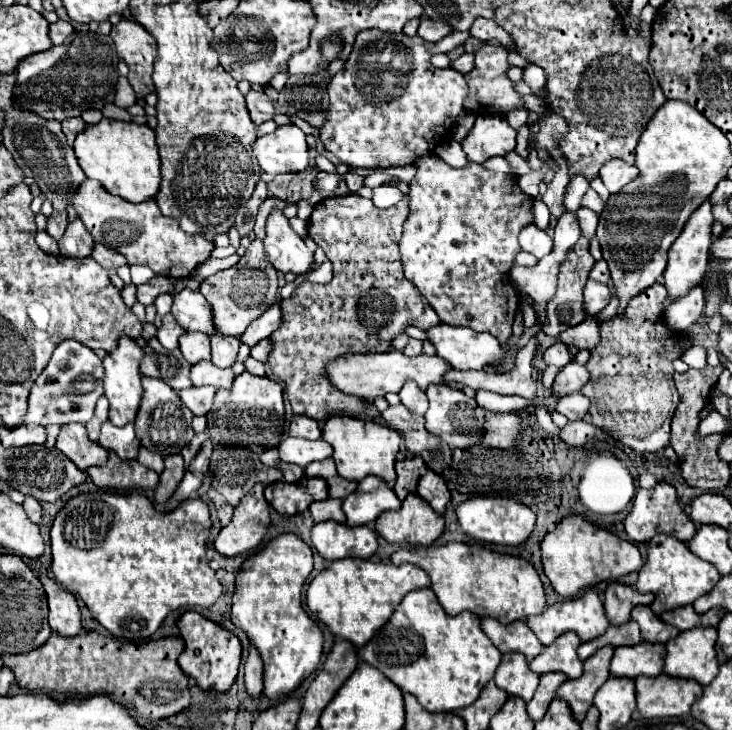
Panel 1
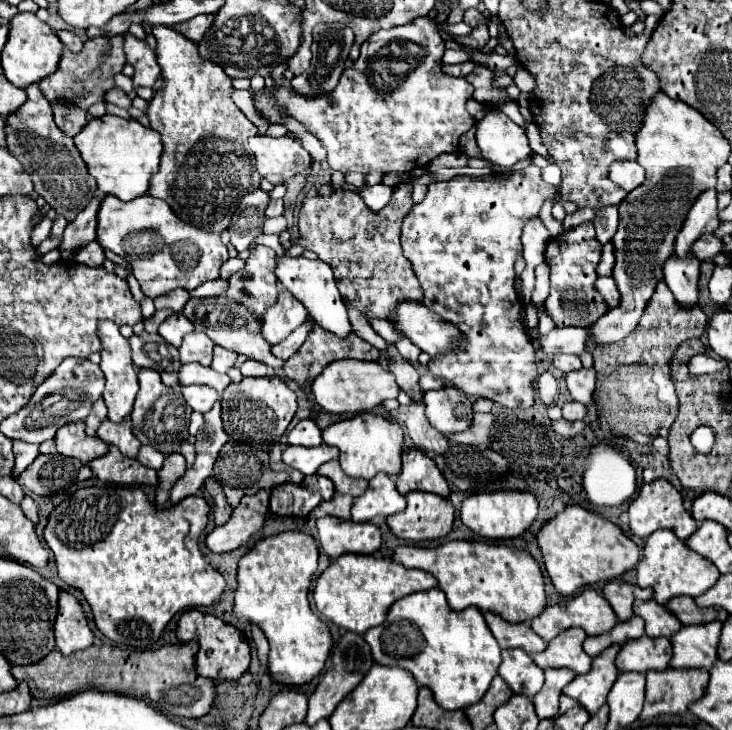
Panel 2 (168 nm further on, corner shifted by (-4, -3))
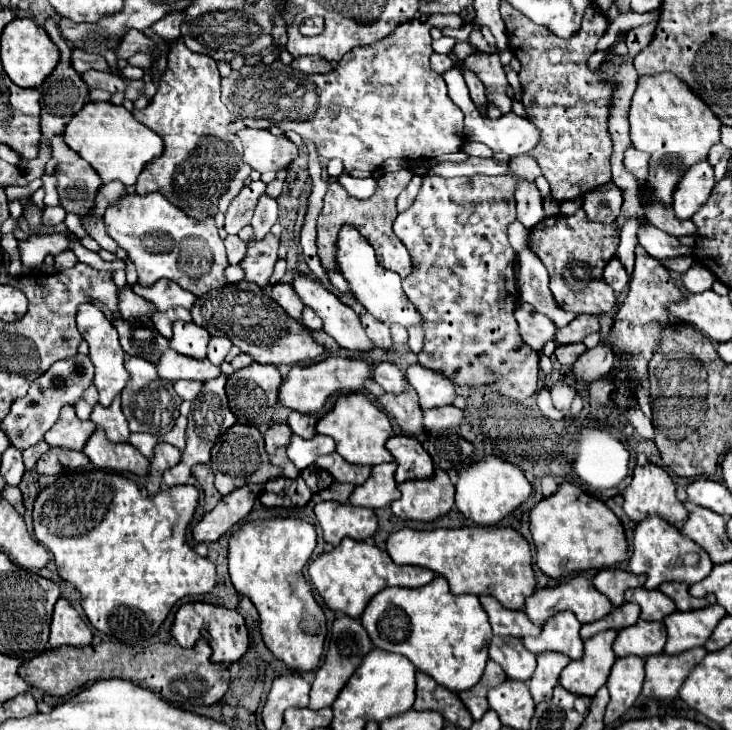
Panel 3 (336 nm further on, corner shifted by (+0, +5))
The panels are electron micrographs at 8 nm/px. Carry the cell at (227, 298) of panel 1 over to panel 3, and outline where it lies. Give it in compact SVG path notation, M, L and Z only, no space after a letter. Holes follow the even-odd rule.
M267 233L263 239L251 243L239 267L245 271L245 281L259 285L261 289L269 285L273 275L273 265L277 259L279 239L273 233Z

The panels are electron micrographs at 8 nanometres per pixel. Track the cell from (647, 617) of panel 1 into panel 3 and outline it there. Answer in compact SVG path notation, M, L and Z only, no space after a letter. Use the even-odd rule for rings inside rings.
M645 587L629 589L625 593L625 601L637 603L641 607L643 621L663 621L675 611L675 603L667 599L667 595L663 595L661 591L649 591Z

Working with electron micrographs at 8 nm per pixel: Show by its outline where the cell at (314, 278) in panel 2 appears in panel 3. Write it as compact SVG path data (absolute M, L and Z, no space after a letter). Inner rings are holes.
M297 271L297 273L293 275L293 289L295 289L295 293L301 297L303 305L305 305L305 307L311 307L311 309L321 317L321 321L323 321L323 331L325 331L327 335L331 335L341 347L353 349L353 351L355 351L355 349L365 351L365 349L373 349L373 347L375 347L375 345L367 339L367 335L365 335L365 331L363 331L363 325L361 325L361 321L359 321L359 315L357 315L349 305L343 305L341 299L339 299L335 293L327 291L321 283L315 283L313 277Z

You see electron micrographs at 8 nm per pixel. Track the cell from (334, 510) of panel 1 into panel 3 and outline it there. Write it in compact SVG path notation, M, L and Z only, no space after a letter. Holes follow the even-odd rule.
M333 483L331 487L319 491L319 497L323 501L335 501L335 503L347 503L349 501L349 495L353 493L355 485L351 483Z

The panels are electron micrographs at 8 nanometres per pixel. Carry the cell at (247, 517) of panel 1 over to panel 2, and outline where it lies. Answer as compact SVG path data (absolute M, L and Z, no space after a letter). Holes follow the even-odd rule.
M259 491L257 495L243 497L241 503L233 509L231 519L225 525L215 527L207 535L205 539L207 549L213 553L227 553L247 543L263 527L267 511L269 511L269 491Z

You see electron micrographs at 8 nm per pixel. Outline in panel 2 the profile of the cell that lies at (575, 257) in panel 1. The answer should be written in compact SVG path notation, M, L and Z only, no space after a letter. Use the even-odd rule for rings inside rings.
M581 223L579 227L563 231L547 241L545 261L551 269L551 295L545 309L557 327L591 327L601 315L607 313L607 303L595 291L595 267L601 259L601 247L603 245L595 237L593 223Z

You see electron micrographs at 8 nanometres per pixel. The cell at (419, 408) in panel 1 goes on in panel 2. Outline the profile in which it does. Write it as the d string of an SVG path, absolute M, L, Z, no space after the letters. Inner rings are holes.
M387 357L387 369L395 375L399 387L407 391L415 399L415 403L421 403L423 393L419 391L419 383L417 383L419 381L417 369L409 361L397 359L397 357Z

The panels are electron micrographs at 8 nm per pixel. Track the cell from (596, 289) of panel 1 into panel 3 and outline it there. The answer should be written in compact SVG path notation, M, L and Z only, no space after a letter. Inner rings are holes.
M613 257L613 259L605 265L605 269L603 269L603 279L605 279L605 283L607 283L617 295L621 295L621 293L625 291L625 287L627 287L629 275L627 275L623 263Z

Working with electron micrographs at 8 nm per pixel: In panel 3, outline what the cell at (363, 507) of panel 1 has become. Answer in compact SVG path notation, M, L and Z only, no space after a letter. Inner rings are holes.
M395 461L375 465L371 469L371 477L363 485L355 487L349 503L367 509L389 507L395 499L399 499L399 489L393 479L393 473L395 473Z

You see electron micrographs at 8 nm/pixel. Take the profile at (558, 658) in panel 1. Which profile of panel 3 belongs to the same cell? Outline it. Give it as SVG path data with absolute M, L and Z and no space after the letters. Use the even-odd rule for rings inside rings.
M563 611L555 617L551 617L541 629L543 631L539 637L523 639L523 645L531 653L539 655L545 651L557 651L571 659L583 657L583 641L579 637L581 623L577 621L577 617L571 611Z

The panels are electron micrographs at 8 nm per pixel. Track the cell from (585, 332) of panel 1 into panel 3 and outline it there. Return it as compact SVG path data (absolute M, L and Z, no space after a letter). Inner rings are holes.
M519 303L515 309L515 319L519 323L519 331L523 341L539 351L547 341L555 341L559 327L543 313L535 311L529 303Z

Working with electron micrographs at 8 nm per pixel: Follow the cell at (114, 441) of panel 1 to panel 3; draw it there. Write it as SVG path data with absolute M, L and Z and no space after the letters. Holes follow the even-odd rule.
M117 397L111 407L101 407L97 405L91 413L91 421L101 427L107 435L107 439L111 439L113 443L127 443L129 441L129 427L125 421L125 415L121 413L121 399Z

